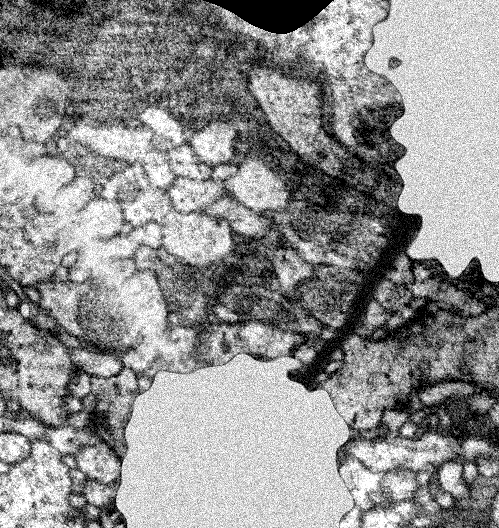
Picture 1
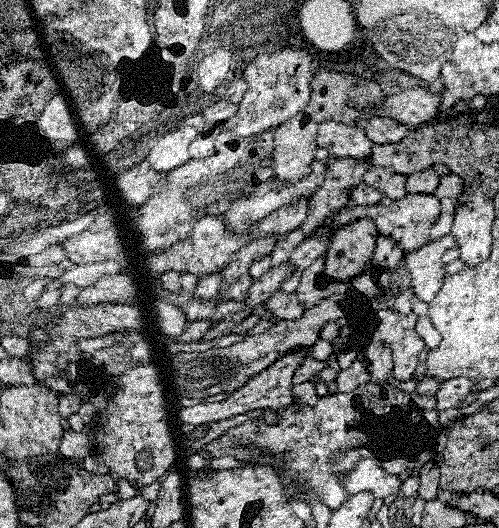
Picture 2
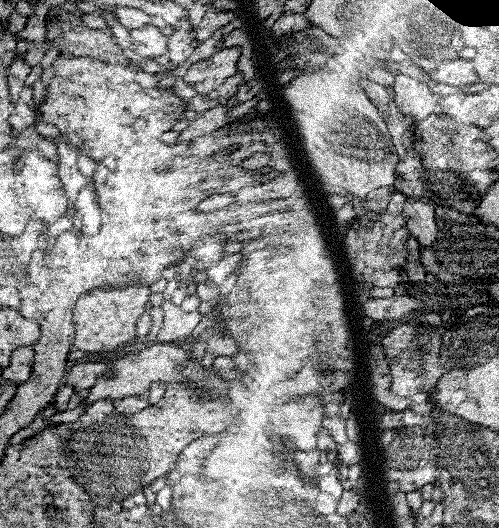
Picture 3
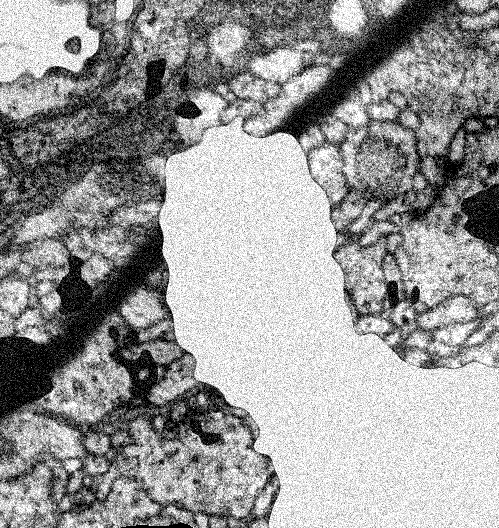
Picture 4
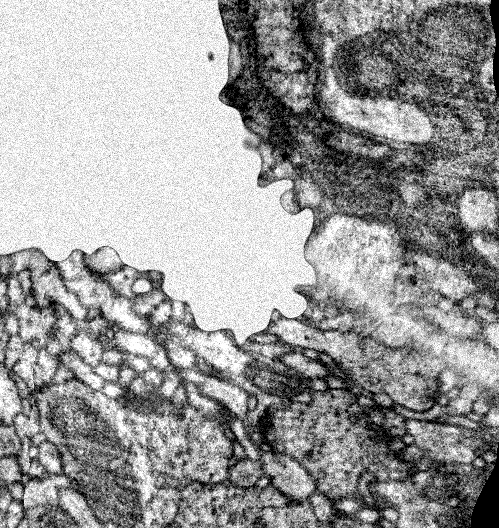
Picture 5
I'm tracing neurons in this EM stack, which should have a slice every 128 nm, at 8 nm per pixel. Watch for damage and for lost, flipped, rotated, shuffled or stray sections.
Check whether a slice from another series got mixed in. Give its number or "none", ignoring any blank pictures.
3

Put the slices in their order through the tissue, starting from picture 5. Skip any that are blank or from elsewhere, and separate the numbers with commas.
5, 2, 4, 1

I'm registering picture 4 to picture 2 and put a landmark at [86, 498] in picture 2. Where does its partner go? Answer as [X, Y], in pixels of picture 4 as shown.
[23, 440]

